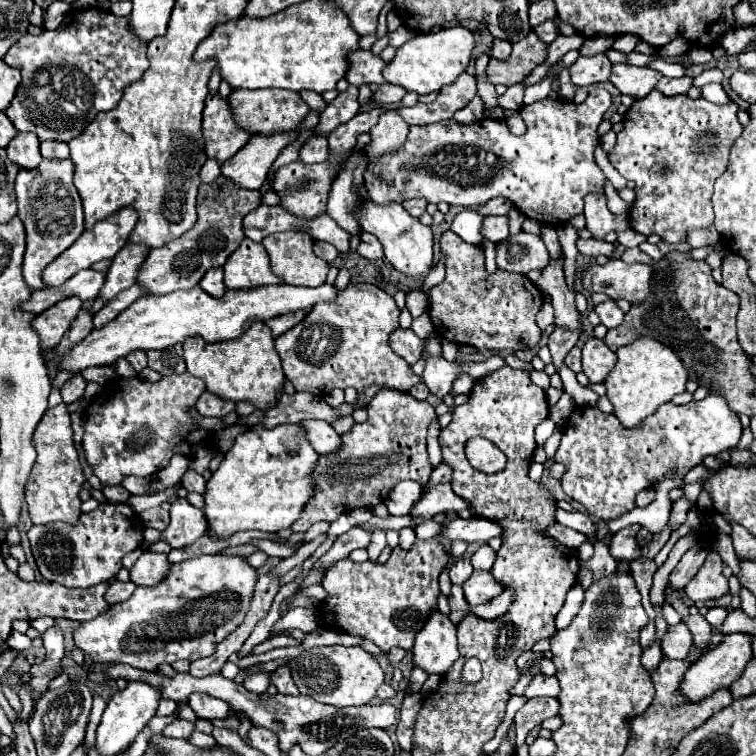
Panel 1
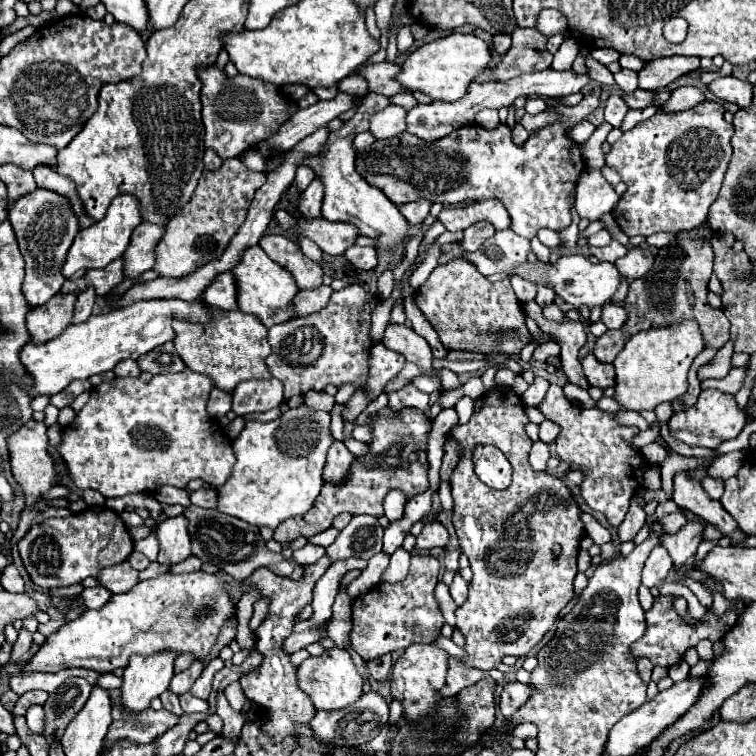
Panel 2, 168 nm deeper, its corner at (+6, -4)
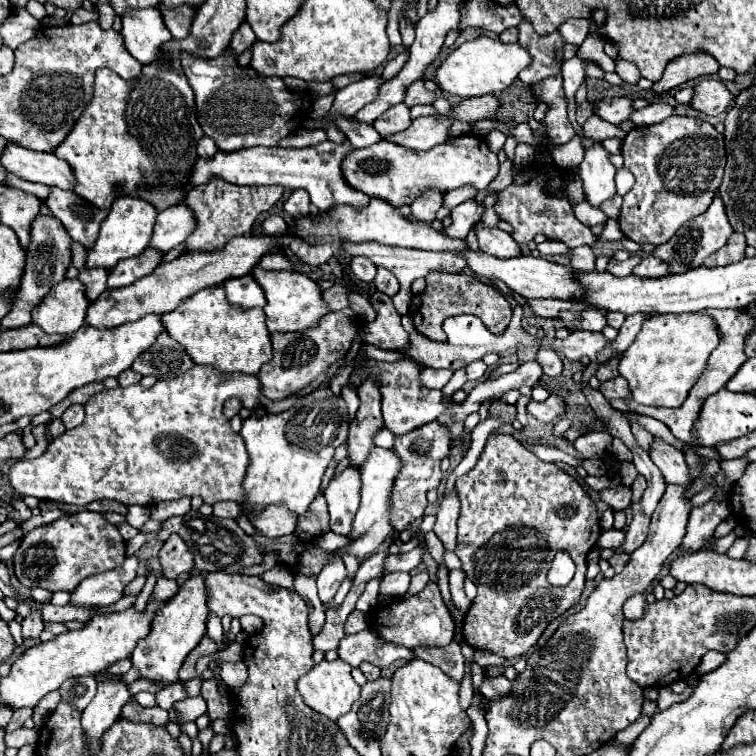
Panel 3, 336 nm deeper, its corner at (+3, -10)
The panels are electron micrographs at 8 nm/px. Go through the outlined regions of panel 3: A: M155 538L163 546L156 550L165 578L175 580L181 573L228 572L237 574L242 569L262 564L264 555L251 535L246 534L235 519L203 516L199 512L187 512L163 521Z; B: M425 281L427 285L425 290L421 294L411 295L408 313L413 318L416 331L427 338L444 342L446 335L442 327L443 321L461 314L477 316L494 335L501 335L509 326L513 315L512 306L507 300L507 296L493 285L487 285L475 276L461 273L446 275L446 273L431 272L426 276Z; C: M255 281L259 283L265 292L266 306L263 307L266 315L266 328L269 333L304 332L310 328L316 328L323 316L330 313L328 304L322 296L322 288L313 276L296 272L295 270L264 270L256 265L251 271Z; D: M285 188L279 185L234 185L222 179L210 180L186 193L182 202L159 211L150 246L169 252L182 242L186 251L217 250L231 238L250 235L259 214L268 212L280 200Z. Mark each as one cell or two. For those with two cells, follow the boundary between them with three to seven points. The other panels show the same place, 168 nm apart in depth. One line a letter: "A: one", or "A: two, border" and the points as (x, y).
A: two, border (163, 543), (173, 533), (176, 533), (192, 553), (193, 571)
B: one
C: one
D: two, border (185, 199), (194, 215), (196, 226), (184, 242)

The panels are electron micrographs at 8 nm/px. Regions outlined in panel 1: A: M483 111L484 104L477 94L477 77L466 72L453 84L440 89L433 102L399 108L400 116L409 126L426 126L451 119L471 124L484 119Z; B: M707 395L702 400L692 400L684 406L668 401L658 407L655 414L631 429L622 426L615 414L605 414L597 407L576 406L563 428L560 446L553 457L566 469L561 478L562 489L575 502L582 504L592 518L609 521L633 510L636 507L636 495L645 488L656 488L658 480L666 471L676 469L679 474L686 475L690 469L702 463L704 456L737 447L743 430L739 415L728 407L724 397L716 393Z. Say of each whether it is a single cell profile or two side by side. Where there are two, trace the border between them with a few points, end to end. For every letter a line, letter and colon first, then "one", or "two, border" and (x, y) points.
A: two, border (476, 93), (464, 106), (452, 118)
B: one

